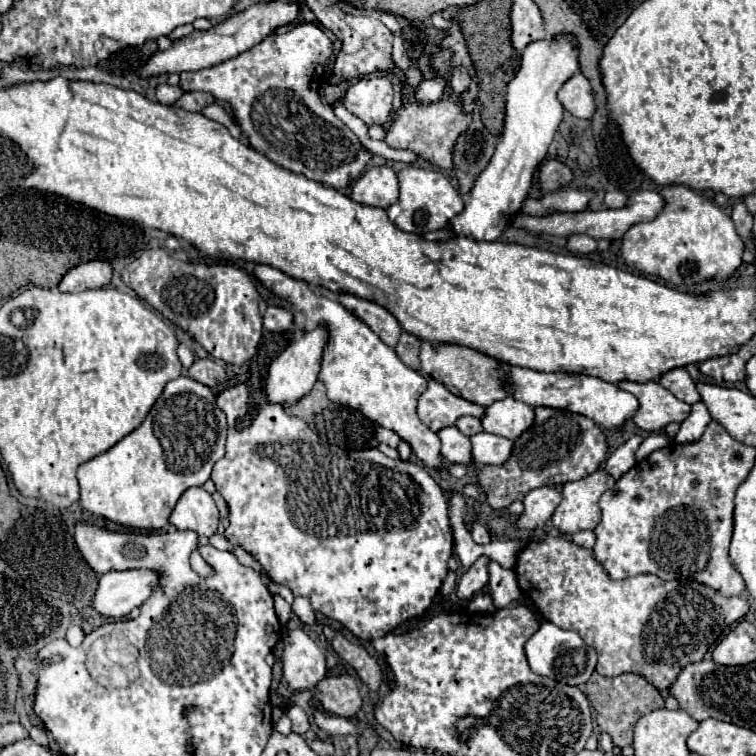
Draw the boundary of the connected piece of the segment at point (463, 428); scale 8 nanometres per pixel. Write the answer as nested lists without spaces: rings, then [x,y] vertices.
[[[461,417],[457,423],[457,429],[463,433],[463,435],[467,435],[467,437],[471,437],[471,435],[477,435],[477,433],[481,433],[483,431],[483,425],[481,425],[481,421],[479,419],[475,419],[475,417]]]

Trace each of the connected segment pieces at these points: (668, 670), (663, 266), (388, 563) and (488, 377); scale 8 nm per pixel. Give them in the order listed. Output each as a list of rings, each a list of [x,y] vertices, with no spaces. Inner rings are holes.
[[[545,535],[543,541],[527,543],[517,557],[517,581],[547,621],[557,627],[577,631],[587,645],[597,649],[599,675],[615,677],[623,673],[637,673],[659,691],[667,691],[687,663],[701,661],[707,649],[715,645],[735,621],[743,619],[751,611],[751,603],[743,595],[725,597],[699,581],[663,581],[657,575],[611,579],[591,549],[585,549],[563,535]]]
[[[667,185],[659,191],[659,195],[665,201],[661,213],[649,223],[633,225],[623,235],[621,255],[623,255],[625,265],[645,275],[657,275],[673,285],[691,285],[691,283],[699,283],[705,279],[719,279],[719,281],[729,279],[735,273],[735,269],[741,265],[741,255],[745,251],[743,239],[735,231],[731,217],[713,201],[701,197],[699,193],[695,193],[693,189],[685,185]]]
[[[243,383],[225,389],[217,397],[217,407],[227,415],[227,447],[225,447],[225,457],[215,463],[211,479],[217,487],[217,491],[223,495],[223,499],[229,505],[229,527],[225,529],[225,537],[233,545],[241,545],[247,553],[251,553],[269,573],[271,581],[285,585],[293,591],[293,595],[303,595],[311,599],[311,605],[315,611],[321,611],[329,619],[339,621],[343,627],[347,627],[355,637],[359,639],[377,639],[393,631],[397,625],[419,617],[425,613],[425,609],[431,605],[433,597],[437,595],[449,567],[447,559],[453,553],[453,535],[449,527],[449,517],[447,517],[447,499],[437,485],[437,481],[427,473],[427,469],[421,463],[411,463],[411,461],[401,461],[401,459],[389,459],[385,457],[379,449],[363,449],[363,451],[351,451],[351,461],[349,455],[339,449],[339,447],[325,447],[319,443],[317,433],[299,417],[287,415],[281,405],[271,405],[261,407],[255,417],[247,417],[247,387]]]
[[[427,341],[421,343],[421,369],[441,381],[451,393],[475,401],[479,405],[491,405],[493,401],[499,401],[503,397],[507,397],[507,393],[501,387],[501,373],[499,373],[499,365],[493,357],[487,355],[479,355],[479,351],[469,349],[469,347],[461,347],[461,345],[431,345]]]

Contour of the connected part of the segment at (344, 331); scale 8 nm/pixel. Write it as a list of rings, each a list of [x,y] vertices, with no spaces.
[[[255,265],[255,277],[275,295],[285,297],[293,303],[295,323],[299,323],[305,331],[317,327],[319,323],[327,325],[329,343],[323,351],[323,363],[319,373],[319,379],[327,387],[327,397],[335,403],[347,405],[363,413],[377,425],[395,431],[403,441],[411,445],[413,455],[425,467],[441,469],[443,457],[439,435],[429,427],[423,427],[415,411],[419,395],[427,389],[427,381],[423,379],[423,375],[407,367],[391,347],[387,347],[361,319],[349,313],[341,303],[315,295],[301,279],[289,277],[287,273],[269,265]]]

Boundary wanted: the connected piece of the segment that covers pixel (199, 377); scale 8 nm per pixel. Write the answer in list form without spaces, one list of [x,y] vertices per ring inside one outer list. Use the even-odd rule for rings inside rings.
[[[199,359],[197,363],[193,363],[189,369],[189,377],[193,377],[195,381],[199,381],[207,387],[215,387],[215,385],[227,381],[225,369],[221,365],[217,365],[213,359]]]

